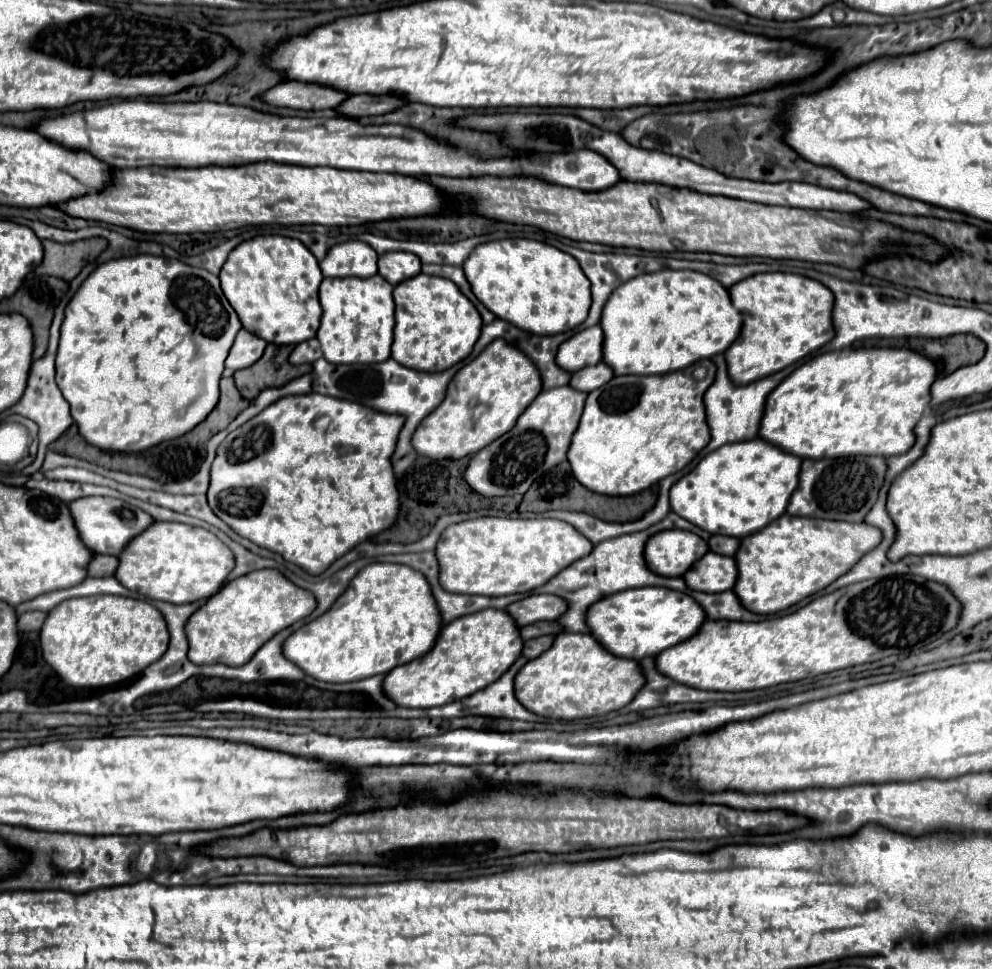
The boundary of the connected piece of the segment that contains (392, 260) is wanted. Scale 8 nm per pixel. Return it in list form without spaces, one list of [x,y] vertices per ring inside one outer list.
[[[392,251],[378,257],[378,273],[392,285],[398,285],[420,273],[420,259],[406,251]]]

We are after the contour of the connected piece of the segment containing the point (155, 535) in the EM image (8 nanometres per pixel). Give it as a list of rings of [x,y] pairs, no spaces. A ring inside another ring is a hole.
[[[156,521],[144,533],[134,537],[120,553],[120,567],[116,579],[130,591],[142,593],[150,599],[168,601],[174,605],[210,599],[226,583],[234,569],[232,551],[214,533],[202,527],[184,523]]]

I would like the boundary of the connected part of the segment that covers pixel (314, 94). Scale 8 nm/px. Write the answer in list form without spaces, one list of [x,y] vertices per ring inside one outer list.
[[[284,81],[264,93],[264,101],[276,107],[292,107],[304,111],[334,109],[346,101],[344,93],[328,89],[326,85],[310,85],[304,81]]]

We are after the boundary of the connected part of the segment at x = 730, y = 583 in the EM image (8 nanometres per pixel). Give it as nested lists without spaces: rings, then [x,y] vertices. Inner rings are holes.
[[[710,551],[684,573],[684,579],[688,587],[694,591],[704,591],[704,593],[728,591],[734,587],[738,579],[736,559]]]

